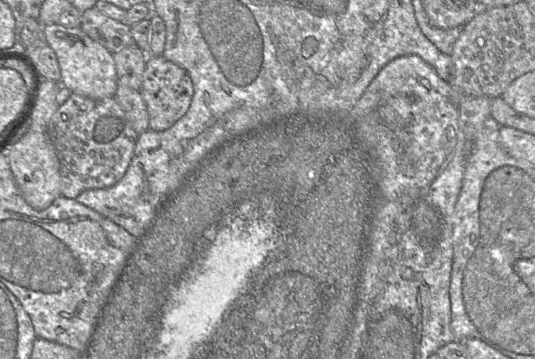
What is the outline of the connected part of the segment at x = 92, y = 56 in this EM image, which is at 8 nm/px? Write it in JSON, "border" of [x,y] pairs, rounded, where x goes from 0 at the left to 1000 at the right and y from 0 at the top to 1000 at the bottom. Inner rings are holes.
{"border":[[[110,64],[82,72],[88,123],[103,145],[112,201],[112,234],[135,259],[178,279],[215,270],[221,242],[221,209],[211,150],[189,123],[172,111],[151,75],[125,78]]]}

